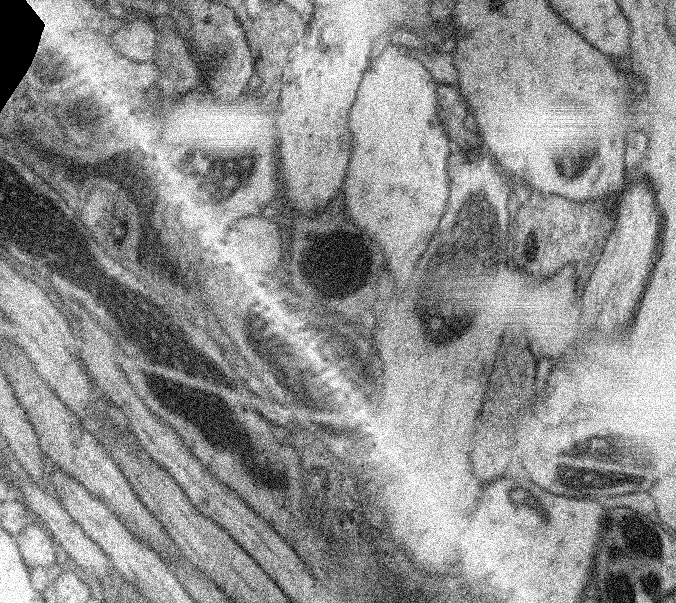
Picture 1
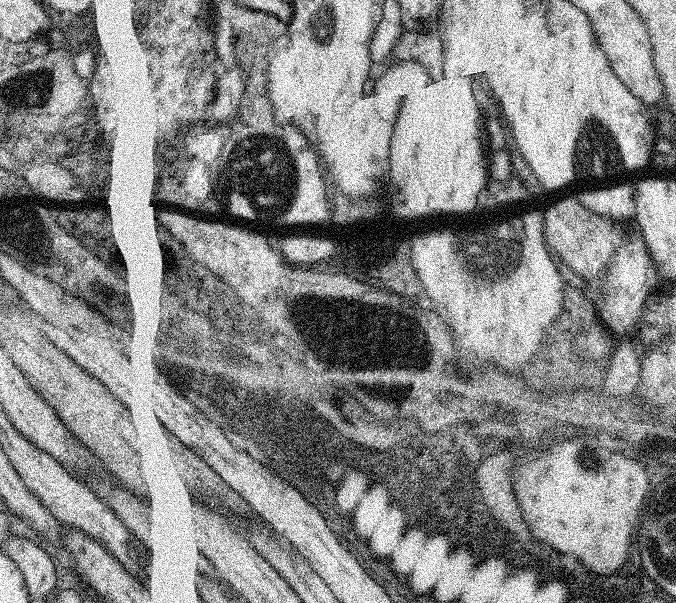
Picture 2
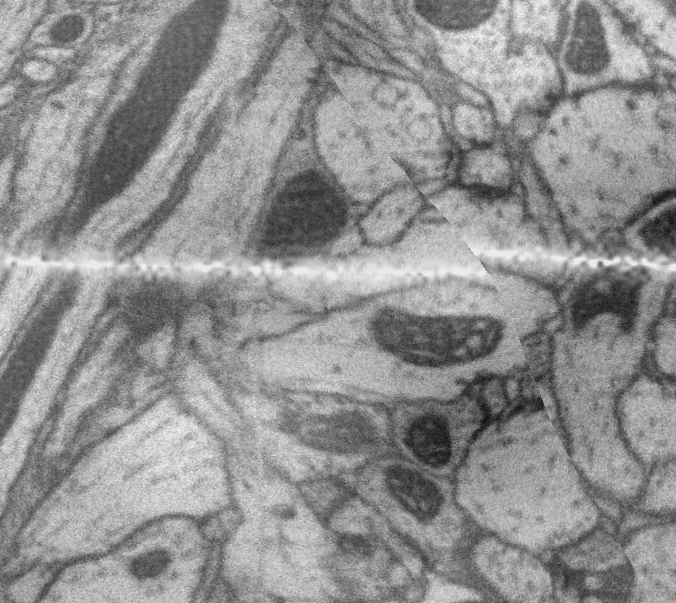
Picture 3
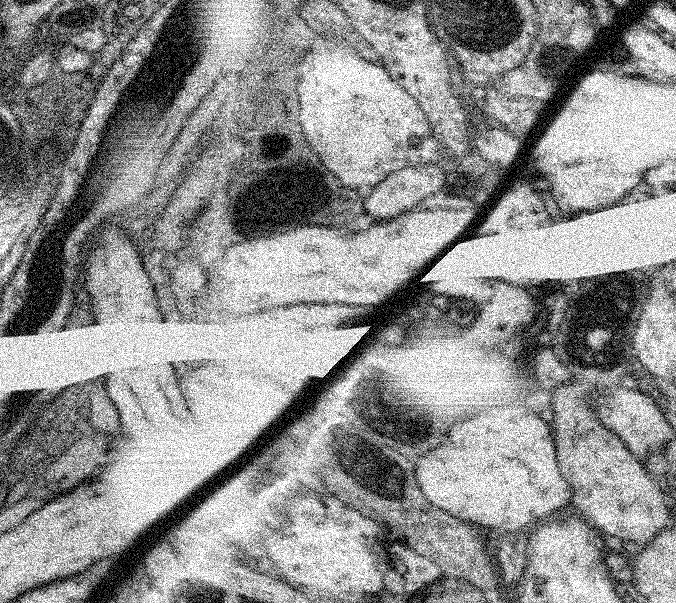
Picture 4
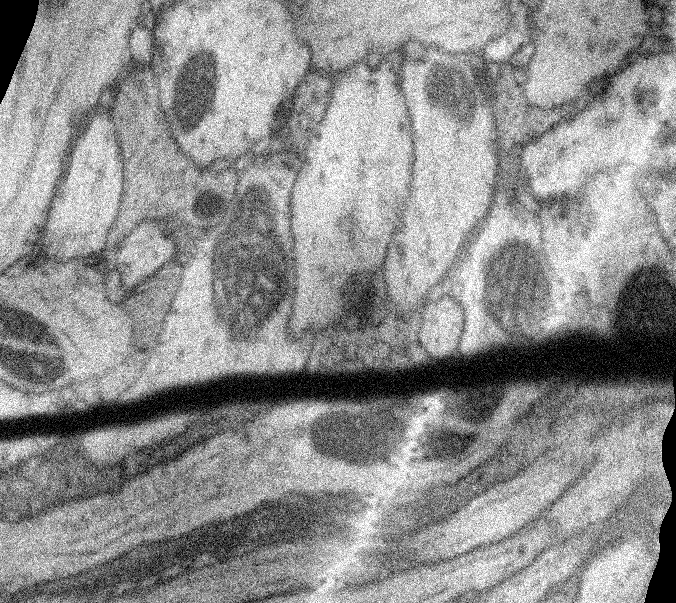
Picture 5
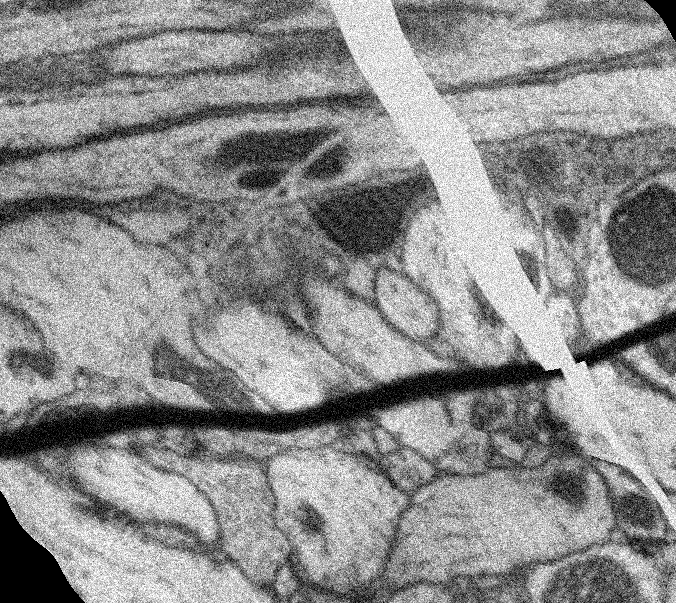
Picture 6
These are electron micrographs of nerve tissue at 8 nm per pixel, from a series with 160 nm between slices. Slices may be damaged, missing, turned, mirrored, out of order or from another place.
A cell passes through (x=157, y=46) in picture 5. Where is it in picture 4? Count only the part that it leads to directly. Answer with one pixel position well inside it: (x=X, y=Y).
(x=502, y=468)

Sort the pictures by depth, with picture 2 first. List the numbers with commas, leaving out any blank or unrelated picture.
2, 1, 5, 6, 3, 4

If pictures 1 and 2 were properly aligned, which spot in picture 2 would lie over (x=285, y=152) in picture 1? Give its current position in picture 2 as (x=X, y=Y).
(x=318, y=170)

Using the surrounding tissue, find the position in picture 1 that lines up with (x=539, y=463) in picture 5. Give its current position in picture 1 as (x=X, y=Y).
(x=77, y=366)

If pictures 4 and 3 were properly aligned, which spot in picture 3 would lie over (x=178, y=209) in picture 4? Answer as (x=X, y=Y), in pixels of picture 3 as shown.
(x=190, y=229)

